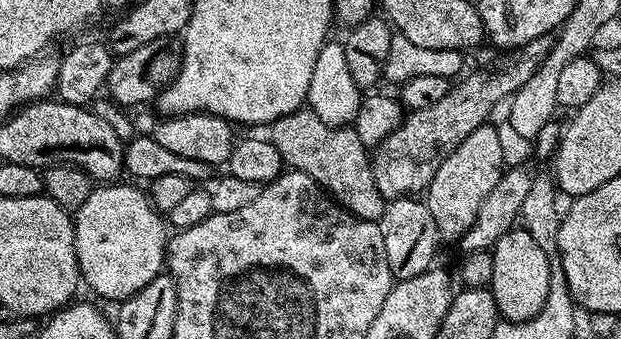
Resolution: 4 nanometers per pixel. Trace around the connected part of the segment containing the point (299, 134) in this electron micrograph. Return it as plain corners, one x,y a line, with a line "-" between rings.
299,109
280,117
269,131
270,142
276,145
283,164
289,170
308,173
308,177
319,183
334,202
351,211
357,219
381,220
387,200
376,189
370,169
371,156
353,126
329,127
316,117
316,113

